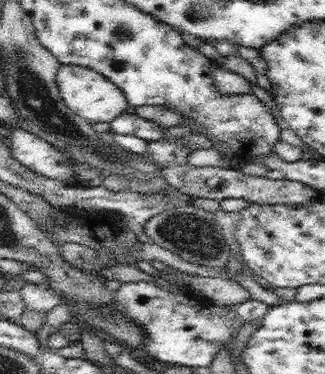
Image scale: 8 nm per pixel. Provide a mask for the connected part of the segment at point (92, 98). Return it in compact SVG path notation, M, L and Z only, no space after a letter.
M63 64L59 73L59 84L68 107L92 123L108 122L112 124L122 114L127 113L128 107L131 106L127 93L124 93L124 90L116 85L115 81L83 65Z

